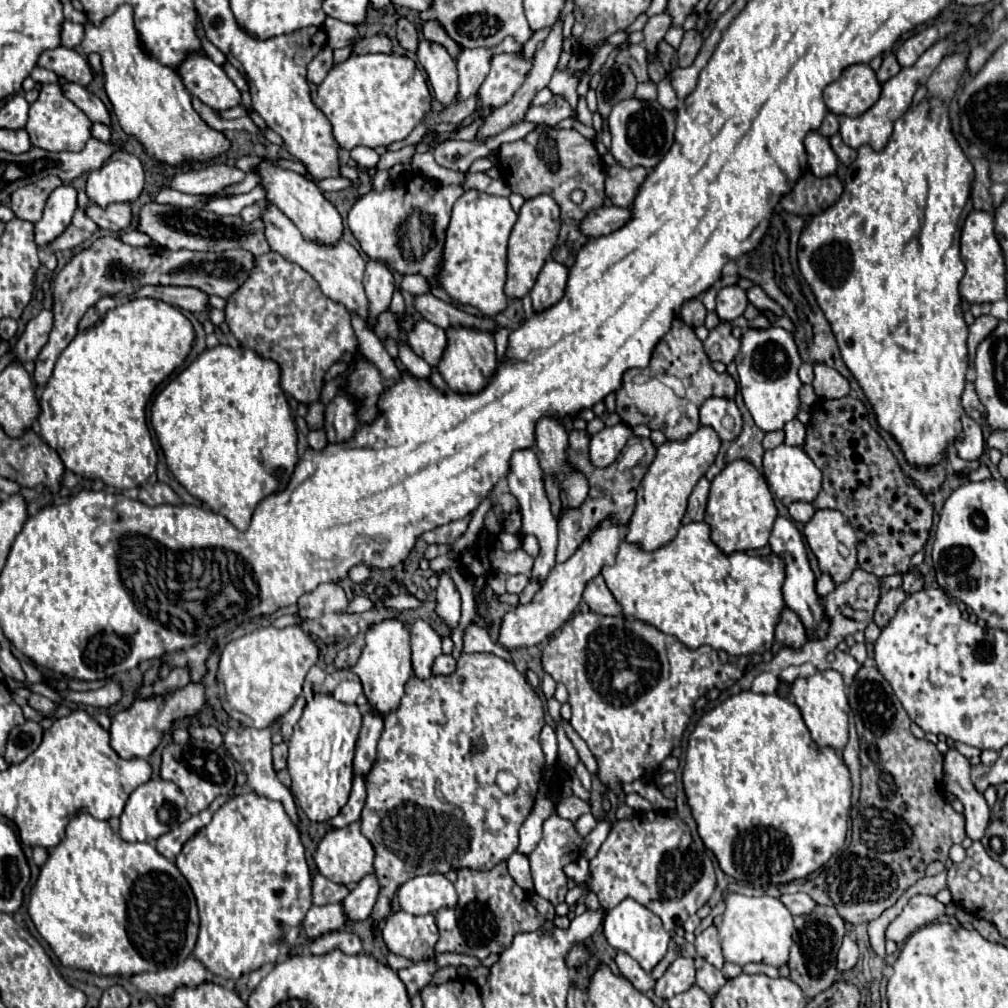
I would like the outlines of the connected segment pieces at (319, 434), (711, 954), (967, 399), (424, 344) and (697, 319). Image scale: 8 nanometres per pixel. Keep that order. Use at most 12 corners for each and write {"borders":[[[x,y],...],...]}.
{"borders":[[[325,427],[309,431],[307,441],[313,449],[327,445]],[[715,927],[697,935],[697,955],[717,969],[725,960],[721,955]],[[973,383],[965,385],[963,409],[975,421],[983,417]],[[417,321],[407,343],[429,365],[437,365],[447,337],[441,327]],[[691,299],[681,309],[681,319],[689,327],[705,323],[705,307]]]}

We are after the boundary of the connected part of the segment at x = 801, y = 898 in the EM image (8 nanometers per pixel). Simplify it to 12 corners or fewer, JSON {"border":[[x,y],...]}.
{"border":[[807,893],[781,895],[791,915],[807,915],[815,901]]}

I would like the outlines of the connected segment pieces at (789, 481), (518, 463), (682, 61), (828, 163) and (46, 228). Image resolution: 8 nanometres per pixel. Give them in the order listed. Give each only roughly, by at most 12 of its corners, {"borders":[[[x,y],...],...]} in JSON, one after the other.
{"borders":[[[801,447],[765,451],[763,473],[783,503],[811,503],[821,471]],[[535,449],[515,451],[507,475],[521,507],[521,533],[541,553],[531,575],[555,565],[557,521]],[[695,29],[687,31],[679,53],[679,67],[689,67],[703,45]],[[817,131],[805,137],[809,169],[815,177],[835,173],[827,137]],[[57,187],[35,223],[37,245],[47,245],[71,223],[75,187]]]}

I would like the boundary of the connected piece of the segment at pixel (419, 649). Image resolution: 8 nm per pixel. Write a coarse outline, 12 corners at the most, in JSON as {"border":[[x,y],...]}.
{"border":[[423,619],[411,627],[415,677],[431,677],[441,637]]}

